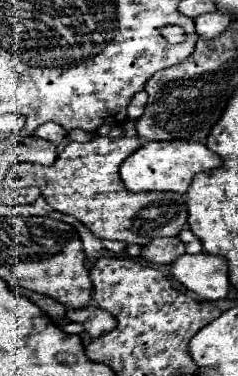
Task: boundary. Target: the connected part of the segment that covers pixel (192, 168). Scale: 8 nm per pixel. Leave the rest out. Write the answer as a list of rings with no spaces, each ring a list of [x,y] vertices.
[[[145,141],[135,153],[131,153],[119,169],[121,181],[129,191],[175,191],[185,193],[193,177],[201,171],[209,171],[221,165],[221,159],[211,153],[203,143],[191,141]]]

